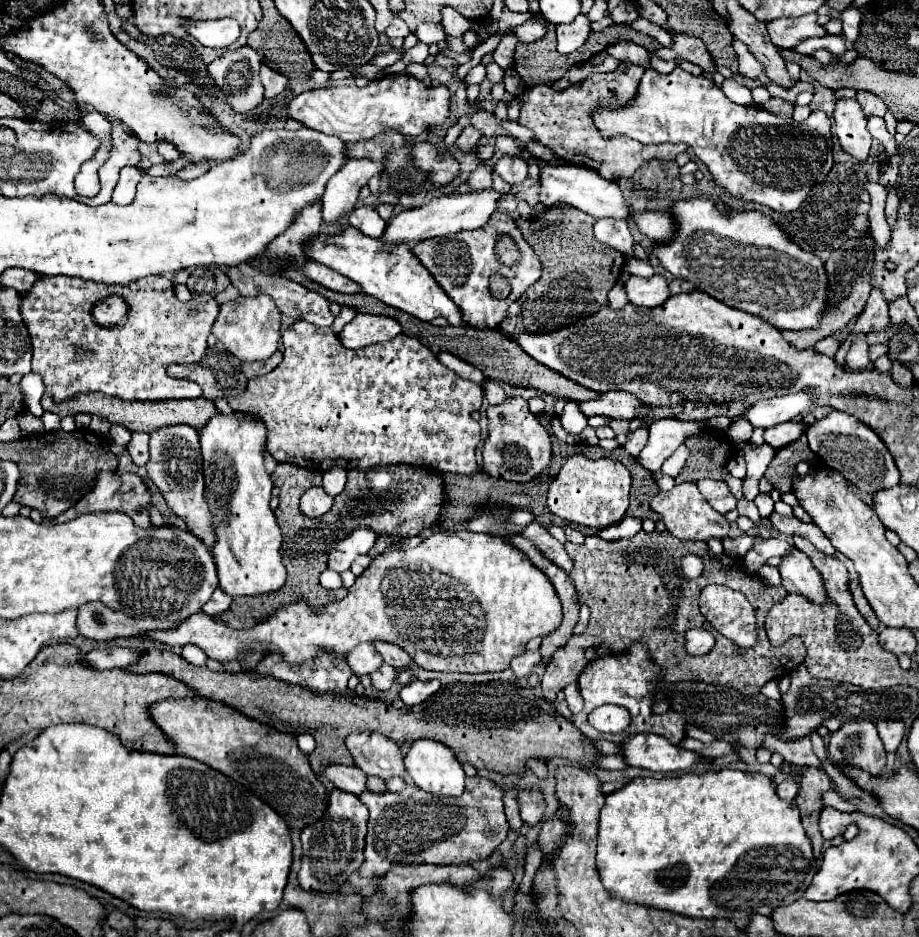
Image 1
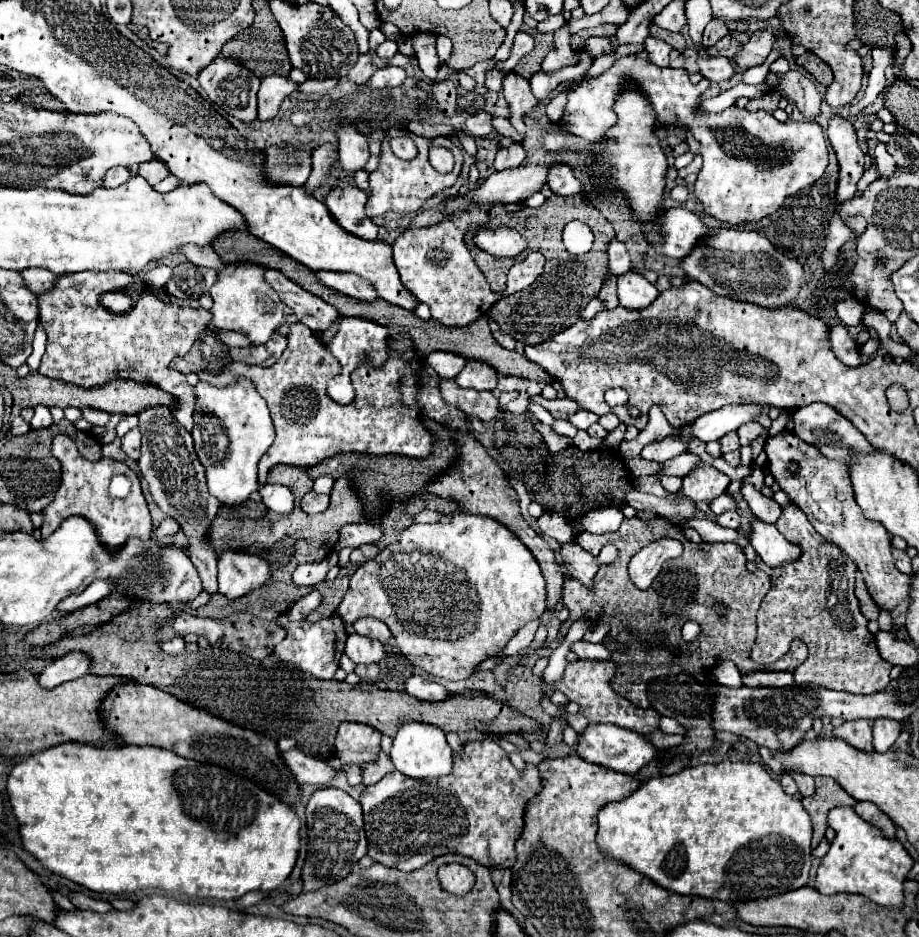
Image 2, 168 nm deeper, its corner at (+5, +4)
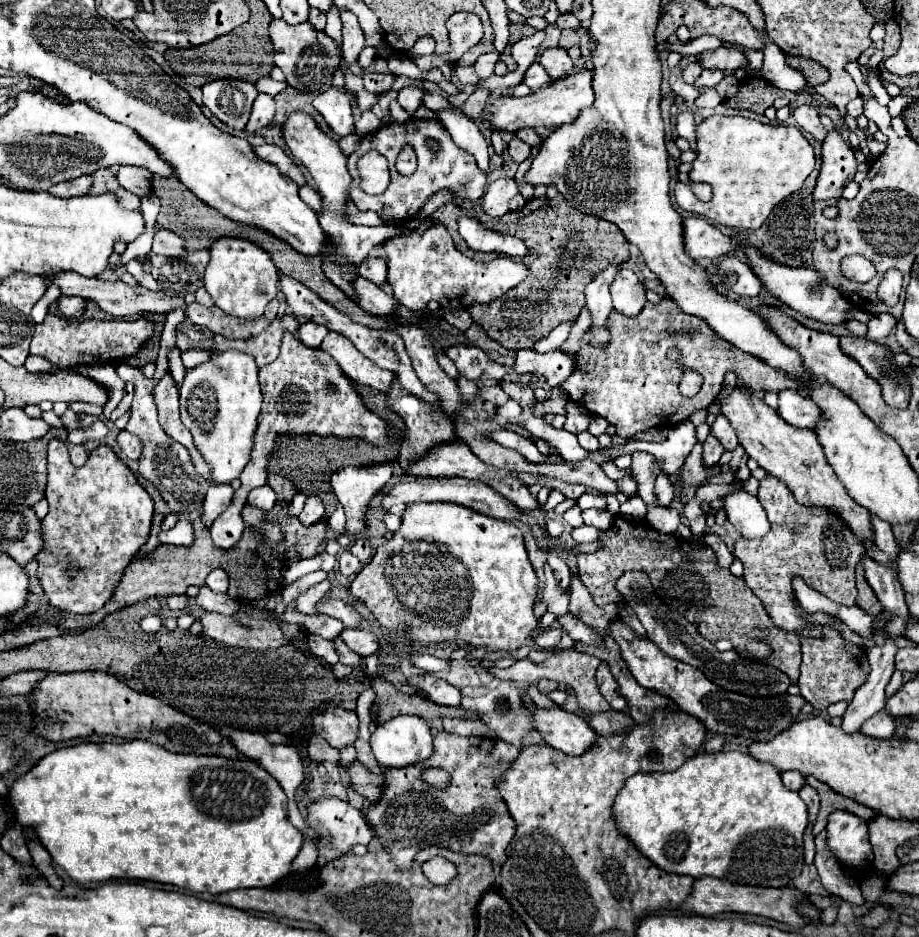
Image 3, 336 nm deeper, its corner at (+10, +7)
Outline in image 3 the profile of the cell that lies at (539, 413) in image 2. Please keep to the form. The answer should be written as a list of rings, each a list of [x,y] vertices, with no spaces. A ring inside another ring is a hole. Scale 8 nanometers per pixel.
[[[509,400],[507,404],[503,404],[503,406],[499,408],[499,414],[501,414],[501,416],[505,416],[507,420],[515,422],[515,418],[519,418],[519,416],[523,414],[523,408],[521,408],[521,404],[519,404],[519,402]]]

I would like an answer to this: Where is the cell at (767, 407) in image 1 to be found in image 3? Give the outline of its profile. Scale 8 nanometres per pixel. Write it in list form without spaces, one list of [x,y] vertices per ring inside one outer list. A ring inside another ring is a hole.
[[[683,420],[681,424],[675,424],[669,428],[669,436],[663,444],[645,442],[639,446],[639,450],[651,452],[655,458],[661,460],[661,470],[665,474],[675,474],[683,460],[689,456],[693,444],[697,442],[697,430],[691,420]]]

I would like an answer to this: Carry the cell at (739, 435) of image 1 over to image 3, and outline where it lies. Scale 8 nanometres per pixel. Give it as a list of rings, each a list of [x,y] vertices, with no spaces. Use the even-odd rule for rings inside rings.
[[[709,434],[707,440],[705,440],[705,444],[703,444],[703,462],[705,462],[705,466],[717,464],[723,452],[725,452],[723,444],[713,434]]]

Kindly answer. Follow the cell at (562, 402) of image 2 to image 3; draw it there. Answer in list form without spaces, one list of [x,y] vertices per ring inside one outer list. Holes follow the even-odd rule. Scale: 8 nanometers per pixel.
[[[501,382],[501,388],[513,398],[517,400],[521,406],[535,406],[537,398],[533,394],[533,388],[525,386],[525,384],[517,384],[517,382]]]

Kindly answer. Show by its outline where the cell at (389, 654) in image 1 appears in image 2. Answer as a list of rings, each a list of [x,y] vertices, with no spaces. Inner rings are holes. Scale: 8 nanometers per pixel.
[[[362,617],[362,619],[354,621],[354,629],[356,629],[356,633],[366,635],[370,639],[380,639],[382,643],[392,637],[390,629],[380,619],[374,619],[374,617]]]

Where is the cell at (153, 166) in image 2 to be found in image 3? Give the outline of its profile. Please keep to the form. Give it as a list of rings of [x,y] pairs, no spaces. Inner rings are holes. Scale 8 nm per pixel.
[[[121,166],[117,170],[119,184],[139,198],[151,192],[151,178],[153,178],[151,172],[147,172],[145,168],[137,168],[137,166]]]

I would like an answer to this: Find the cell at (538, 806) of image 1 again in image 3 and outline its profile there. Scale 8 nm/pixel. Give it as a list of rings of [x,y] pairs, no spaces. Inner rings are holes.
[[[439,732],[433,744],[435,744],[435,754],[429,762],[433,762],[433,768],[441,768],[449,772],[451,776],[449,784],[445,786],[445,790],[429,788],[423,780],[423,772],[427,770],[427,766],[423,764],[413,764],[397,770],[387,768],[381,800],[377,800],[377,804],[369,804],[369,810],[365,812],[365,818],[373,834],[381,840],[381,846],[389,852],[389,856],[393,856],[399,868],[409,868],[417,852],[427,846],[443,846],[461,854],[479,854],[491,860],[493,864],[503,864],[505,848],[515,834],[515,822],[497,790],[497,780],[503,776],[505,770],[511,768],[511,762],[519,756],[519,748],[511,746],[505,740],[489,740],[481,736],[457,736],[451,732]]]

